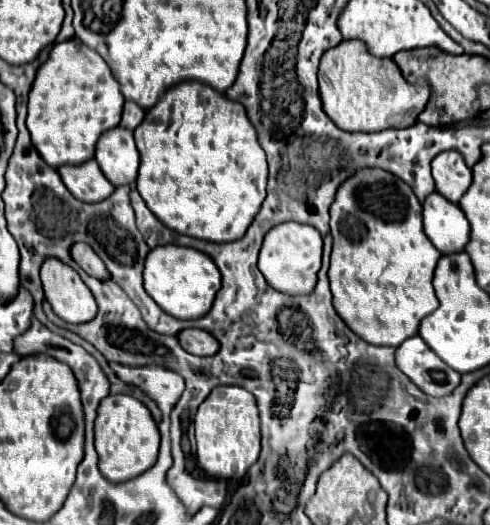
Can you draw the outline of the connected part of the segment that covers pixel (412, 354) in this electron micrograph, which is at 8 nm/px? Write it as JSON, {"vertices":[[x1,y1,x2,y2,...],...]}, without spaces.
{"vertices":[[411,336,395,350,397,368,407,374,425,394,447,396,461,380,453,368,449,368,425,342,421,336]]}

